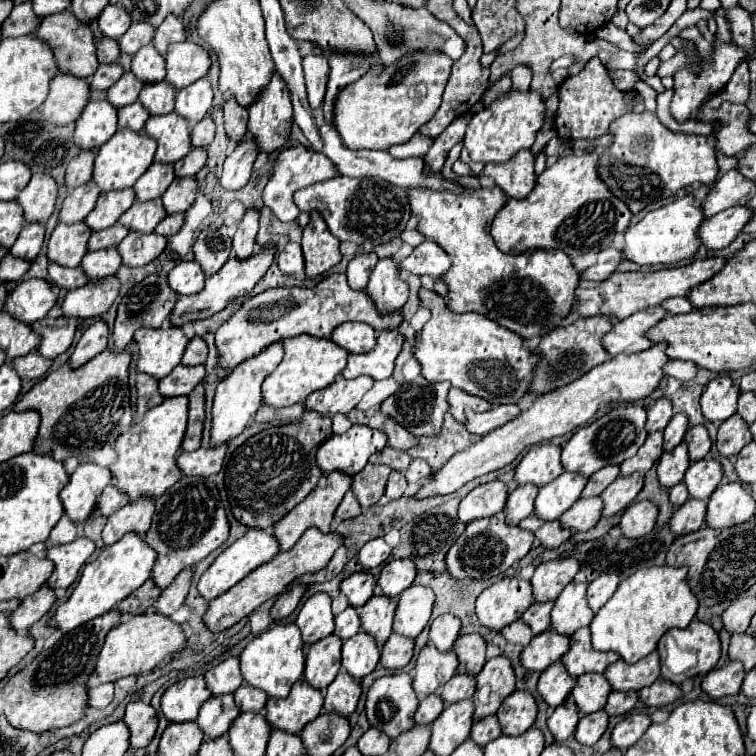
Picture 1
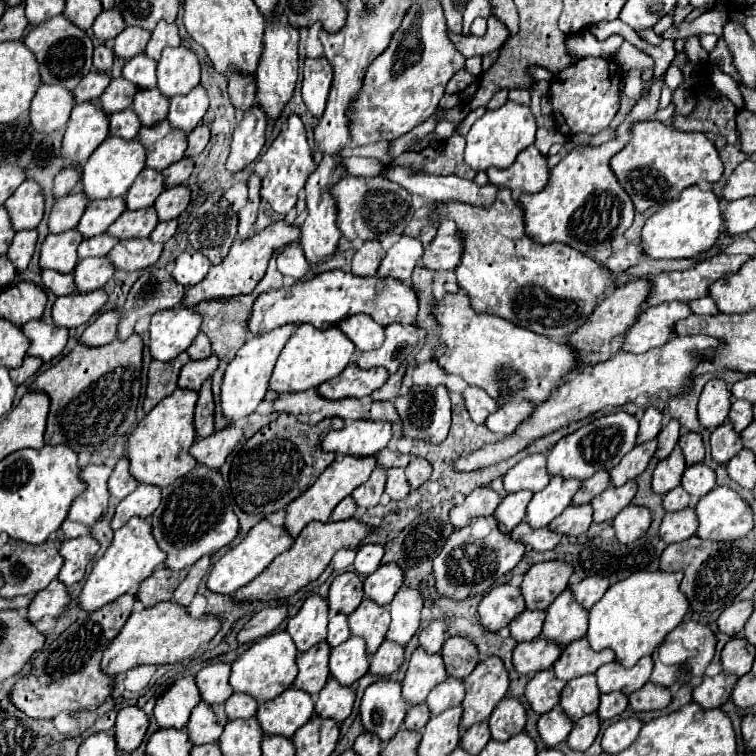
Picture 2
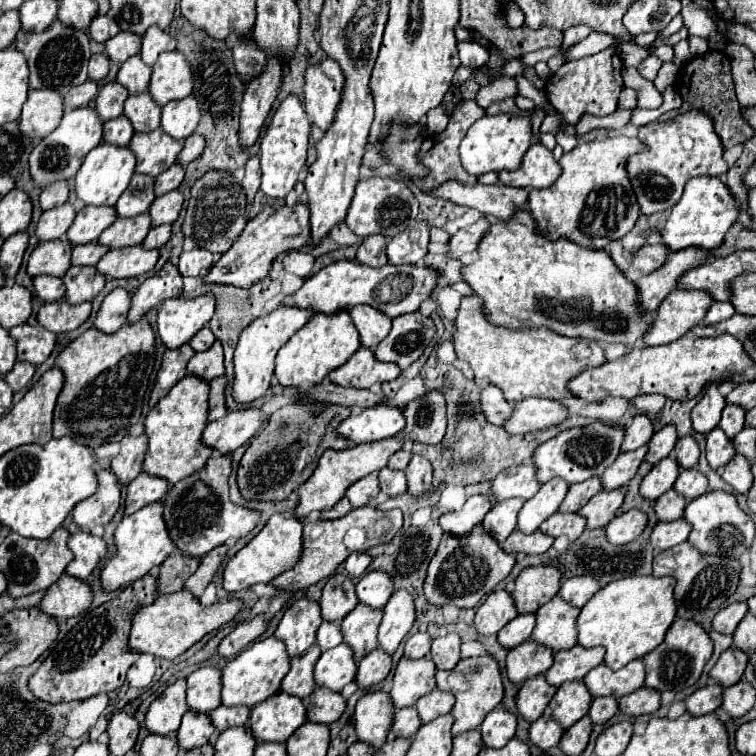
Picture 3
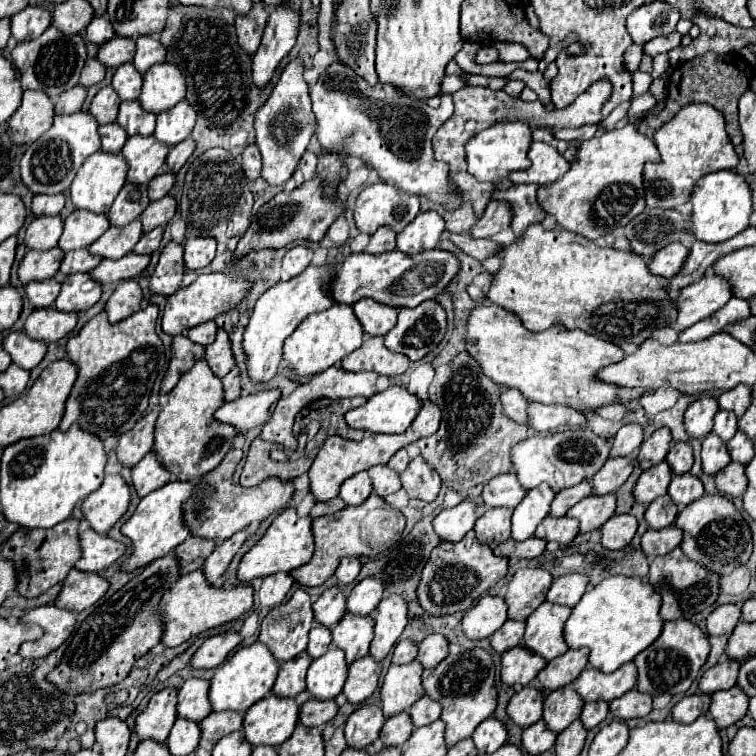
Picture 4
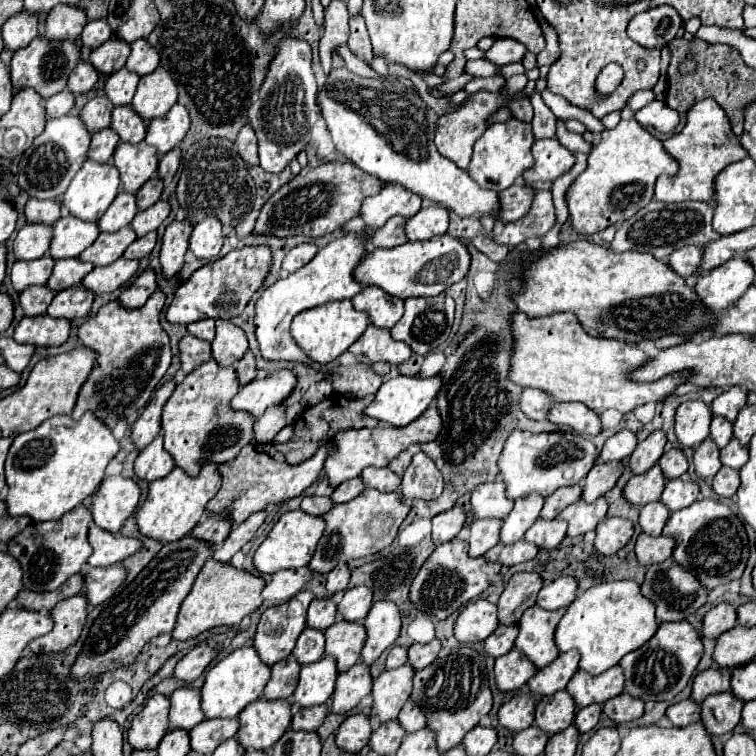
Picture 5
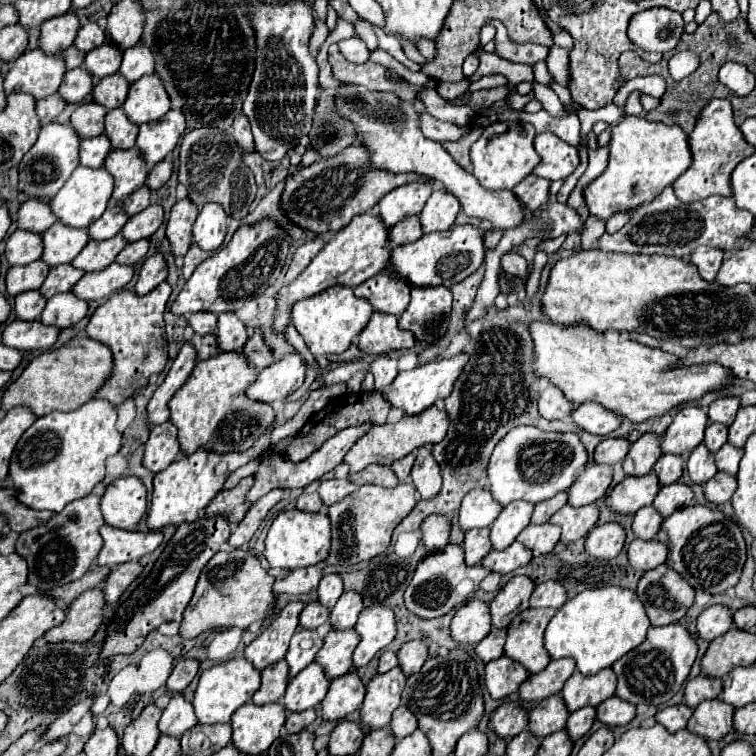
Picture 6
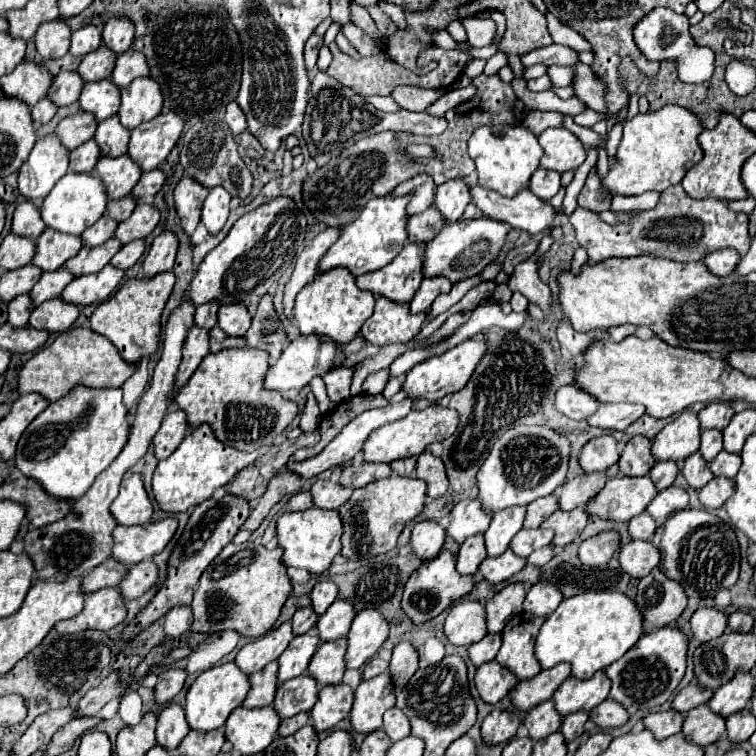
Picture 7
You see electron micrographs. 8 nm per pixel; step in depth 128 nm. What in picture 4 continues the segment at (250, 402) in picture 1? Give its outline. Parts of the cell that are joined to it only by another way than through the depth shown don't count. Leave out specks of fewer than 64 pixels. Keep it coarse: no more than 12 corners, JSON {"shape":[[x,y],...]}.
{"shape":[[310,264],[258,298],[244,332],[248,374],[270,380],[284,340],[334,304],[334,266]]}

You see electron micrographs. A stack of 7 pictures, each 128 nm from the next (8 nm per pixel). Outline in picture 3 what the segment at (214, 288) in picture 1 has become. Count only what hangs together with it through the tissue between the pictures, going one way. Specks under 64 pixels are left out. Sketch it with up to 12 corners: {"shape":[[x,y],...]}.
{"shape":[[308,204],[266,206],[206,280],[248,286],[312,244]]}

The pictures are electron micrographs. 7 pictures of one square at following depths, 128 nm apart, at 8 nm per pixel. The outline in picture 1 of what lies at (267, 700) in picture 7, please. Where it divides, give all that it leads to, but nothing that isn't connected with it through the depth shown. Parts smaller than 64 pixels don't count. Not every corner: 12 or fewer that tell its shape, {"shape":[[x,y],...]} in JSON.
{"shape":[[340,638],[312,644],[304,680],[324,690],[340,670]]}

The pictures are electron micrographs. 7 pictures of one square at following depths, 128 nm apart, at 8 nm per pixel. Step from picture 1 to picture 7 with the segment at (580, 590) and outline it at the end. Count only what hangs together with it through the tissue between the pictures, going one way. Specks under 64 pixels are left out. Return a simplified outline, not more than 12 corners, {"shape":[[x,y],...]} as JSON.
{"shape":[[514,616],[502,630],[496,662],[518,680],[542,668],[534,658],[544,618]]}

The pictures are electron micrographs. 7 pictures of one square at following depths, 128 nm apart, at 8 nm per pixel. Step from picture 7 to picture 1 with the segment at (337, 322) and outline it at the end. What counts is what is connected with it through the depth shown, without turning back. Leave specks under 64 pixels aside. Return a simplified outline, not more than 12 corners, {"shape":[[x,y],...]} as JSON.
{"shape":[[330,338],[284,340],[284,360],[262,384],[274,408],[306,400],[346,368]]}

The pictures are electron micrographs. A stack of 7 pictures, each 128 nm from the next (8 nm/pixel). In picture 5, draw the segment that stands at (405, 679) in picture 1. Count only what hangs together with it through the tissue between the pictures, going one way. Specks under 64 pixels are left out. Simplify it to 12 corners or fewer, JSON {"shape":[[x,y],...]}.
{"shape":[[348,716],[338,732],[342,752],[360,752],[370,740],[370,718]]}

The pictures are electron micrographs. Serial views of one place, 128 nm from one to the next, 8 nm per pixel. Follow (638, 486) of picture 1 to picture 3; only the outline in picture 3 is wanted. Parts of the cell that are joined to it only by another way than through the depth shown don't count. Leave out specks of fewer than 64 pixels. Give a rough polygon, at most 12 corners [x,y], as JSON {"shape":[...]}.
{"shape":[[626,488],[602,490],[578,514],[604,528],[622,506]]}

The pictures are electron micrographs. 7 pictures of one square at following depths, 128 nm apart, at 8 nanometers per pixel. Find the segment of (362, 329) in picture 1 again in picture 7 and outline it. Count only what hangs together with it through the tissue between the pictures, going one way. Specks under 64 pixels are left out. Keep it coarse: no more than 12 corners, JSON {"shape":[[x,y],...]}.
{"shape":[[426,244],[406,248],[378,272],[356,278],[362,290],[412,300],[424,280]]}

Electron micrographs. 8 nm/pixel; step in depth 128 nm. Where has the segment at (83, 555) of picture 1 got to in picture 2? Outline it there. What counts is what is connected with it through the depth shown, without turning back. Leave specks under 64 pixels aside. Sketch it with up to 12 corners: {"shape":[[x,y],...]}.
{"shape":[[92,536],[64,540],[58,580],[80,582],[100,544]]}

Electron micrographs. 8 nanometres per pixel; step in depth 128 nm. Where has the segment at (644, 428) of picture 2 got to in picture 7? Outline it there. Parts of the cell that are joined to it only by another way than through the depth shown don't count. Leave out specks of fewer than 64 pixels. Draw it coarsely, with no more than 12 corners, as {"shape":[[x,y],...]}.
{"shape":[[610,434],[592,438],[578,454],[580,468],[608,470],[620,458]]}

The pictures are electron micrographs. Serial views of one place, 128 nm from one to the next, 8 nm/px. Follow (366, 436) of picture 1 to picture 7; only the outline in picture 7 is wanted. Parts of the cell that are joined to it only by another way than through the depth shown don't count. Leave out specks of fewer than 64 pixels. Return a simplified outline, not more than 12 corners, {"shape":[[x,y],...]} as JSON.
{"shape":[[468,338],[406,372],[402,390],[438,398],[464,388],[484,358]]}

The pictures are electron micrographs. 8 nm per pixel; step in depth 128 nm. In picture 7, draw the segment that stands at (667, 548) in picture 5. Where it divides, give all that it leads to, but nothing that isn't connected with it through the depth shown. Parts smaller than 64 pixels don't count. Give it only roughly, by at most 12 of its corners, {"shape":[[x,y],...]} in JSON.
{"shape":[[650,542],[620,546],[618,562],[632,578],[658,566],[660,552]]}

